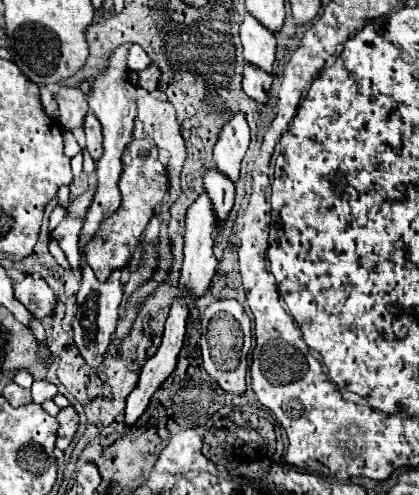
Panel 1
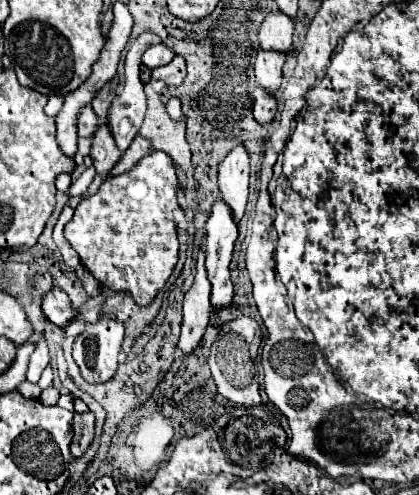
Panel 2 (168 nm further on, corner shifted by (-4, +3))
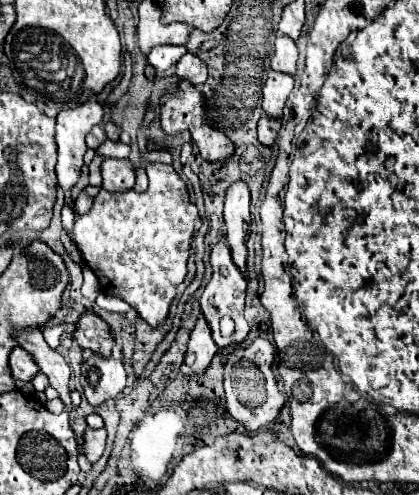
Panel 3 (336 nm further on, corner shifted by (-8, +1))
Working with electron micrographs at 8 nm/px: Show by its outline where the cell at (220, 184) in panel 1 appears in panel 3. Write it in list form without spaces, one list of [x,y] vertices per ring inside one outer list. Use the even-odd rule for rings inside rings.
[[[220,238],[216,246],[212,246],[210,254],[210,266],[212,266],[212,278],[204,288],[204,294],[200,298],[200,306],[204,312],[206,322],[210,324],[212,338],[218,344],[218,348],[226,348],[232,344],[240,344],[246,334],[250,332],[248,322],[244,320],[244,292],[246,292],[246,278],[232,262],[232,252],[226,242],[226,238]]]

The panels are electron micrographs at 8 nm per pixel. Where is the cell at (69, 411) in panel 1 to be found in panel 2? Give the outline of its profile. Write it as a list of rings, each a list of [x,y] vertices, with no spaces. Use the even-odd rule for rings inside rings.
[[[76,412],[74,420],[72,420],[72,428],[74,428],[72,456],[82,458],[94,440],[94,414],[92,412],[86,412],[86,414]]]

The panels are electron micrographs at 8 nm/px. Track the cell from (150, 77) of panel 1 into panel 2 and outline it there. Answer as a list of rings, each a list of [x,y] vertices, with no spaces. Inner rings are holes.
[[[174,56],[170,64],[152,70],[152,78],[164,80],[168,86],[180,86],[184,82],[184,76],[186,76],[186,62],[182,56]]]

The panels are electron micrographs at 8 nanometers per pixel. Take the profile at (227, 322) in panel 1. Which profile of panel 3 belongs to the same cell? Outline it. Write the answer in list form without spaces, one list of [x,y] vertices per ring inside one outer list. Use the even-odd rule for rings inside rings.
[[[256,338],[248,346],[242,344],[234,346],[224,364],[226,408],[234,420],[246,426],[248,432],[256,432],[268,422],[272,422],[284,404],[284,396],[280,394],[276,378],[272,374],[272,362],[274,362],[274,346],[266,338]]]

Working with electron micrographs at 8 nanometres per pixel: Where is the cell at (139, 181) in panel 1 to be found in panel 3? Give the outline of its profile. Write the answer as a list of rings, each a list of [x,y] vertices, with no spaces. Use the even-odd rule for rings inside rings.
[[[156,162],[150,164],[146,172],[150,184],[142,194],[136,190],[108,192],[102,188],[94,198],[90,212],[76,218],[72,238],[78,244],[86,266],[100,280],[100,290],[120,296],[140,314],[142,320],[146,320],[150,326],[158,326],[164,322],[176,288],[186,276],[186,260],[190,256],[190,240],[194,236],[194,220],[198,218],[198,208],[190,202],[190,190],[172,164]]]

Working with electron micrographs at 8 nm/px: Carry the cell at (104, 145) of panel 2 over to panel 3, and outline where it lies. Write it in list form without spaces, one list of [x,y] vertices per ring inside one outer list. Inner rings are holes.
[[[104,158],[102,178],[104,178],[102,188],[110,190],[110,192],[130,190],[136,180],[134,164],[128,158]]]

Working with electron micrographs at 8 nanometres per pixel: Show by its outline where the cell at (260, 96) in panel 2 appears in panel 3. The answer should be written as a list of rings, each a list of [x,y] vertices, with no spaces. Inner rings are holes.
[[[264,116],[258,120],[258,138],[260,138],[260,142],[264,142],[266,146],[272,146],[278,130],[280,130],[280,120],[264,118]]]

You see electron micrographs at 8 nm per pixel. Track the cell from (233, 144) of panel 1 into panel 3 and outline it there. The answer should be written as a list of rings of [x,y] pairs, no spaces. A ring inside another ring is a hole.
[[[232,182],[224,202],[226,240],[232,248],[234,264],[246,276],[246,240],[250,226],[250,188],[248,182]]]

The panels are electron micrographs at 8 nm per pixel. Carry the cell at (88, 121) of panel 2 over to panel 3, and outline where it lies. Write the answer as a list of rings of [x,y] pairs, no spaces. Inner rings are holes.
[[[94,126],[94,128],[90,130],[90,134],[86,136],[86,144],[88,144],[90,148],[94,148],[94,150],[96,150],[104,140],[106,140],[106,134],[104,134],[102,126]]]

